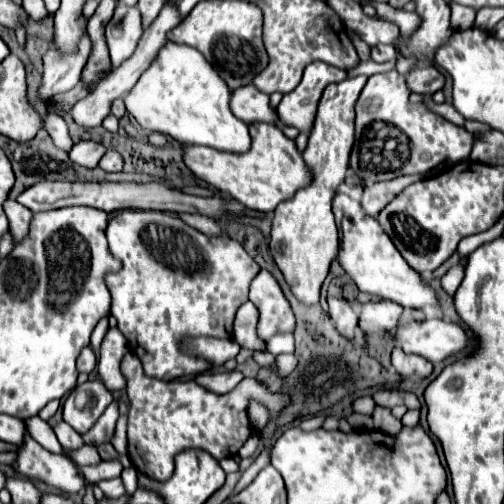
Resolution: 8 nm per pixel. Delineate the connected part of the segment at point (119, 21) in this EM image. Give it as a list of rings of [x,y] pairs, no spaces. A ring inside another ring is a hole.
[[[118,6],[114,10],[112,20],[106,26],[106,42],[110,48],[114,68],[118,68],[124,60],[128,60],[134,54],[142,34],[144,28],[140,10],[136,6]]]

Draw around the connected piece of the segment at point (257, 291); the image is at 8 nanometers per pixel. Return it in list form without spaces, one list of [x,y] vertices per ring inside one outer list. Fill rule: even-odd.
[[[262,270],[252,280],[250,302],[254,302],[256,308],[260,310],[260,320],[258,320],[260,338],[266,340],[282,332],[294,332],[292,308],[270,272]]]

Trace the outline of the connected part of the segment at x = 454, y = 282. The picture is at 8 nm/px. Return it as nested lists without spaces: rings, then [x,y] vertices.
[[[454,264],[454,266],[442,276],[442,290],[452,296],[452,294],[458,290],[462,278],[464,278],[464,268],[462,268],[460,264]]]

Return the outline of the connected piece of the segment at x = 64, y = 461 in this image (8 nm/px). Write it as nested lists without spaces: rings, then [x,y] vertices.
[[[26,434],[26,442],[20,448],[12,468],[20,476],[36,478],[64,494],[78,494],[84,490],[84,480],[78,474],[78,466],[62,454],[48,452],[36,440],[32,440],[30,434]]]

